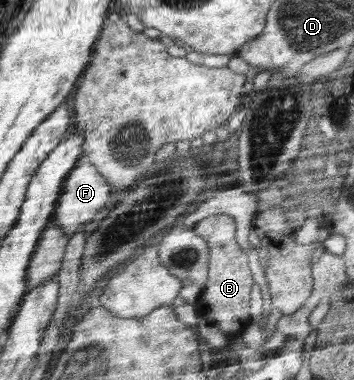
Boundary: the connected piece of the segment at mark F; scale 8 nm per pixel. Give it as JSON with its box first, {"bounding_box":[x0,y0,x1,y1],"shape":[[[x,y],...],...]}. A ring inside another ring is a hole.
{"bounding_box":[52,162,110,237],"shape":[[[79,162],[66,177],[64,181],[63,192],[58,198],[55,215],[52,219],[54,223],[58,223],[58,227],[62,231],[66,231],[66,235],[72,237],[78,230],[84,227],[84,223],[92,221],[98,213],[102,213],[102,209],[108,203],[110,197],[110,185],[106,183],[105,176],[103,176],[94,164],[88,162]]]}

